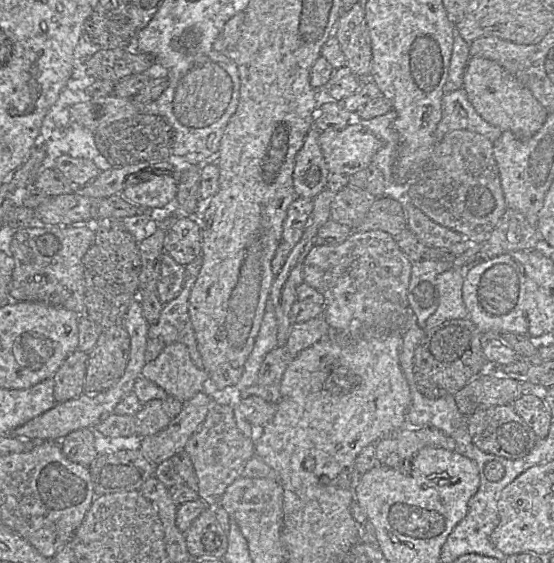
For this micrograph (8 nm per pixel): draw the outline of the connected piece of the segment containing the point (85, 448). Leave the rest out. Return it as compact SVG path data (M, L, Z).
M91 428L75 430L60 441L61 450L70 461L90 467L98 457L96 436Z

